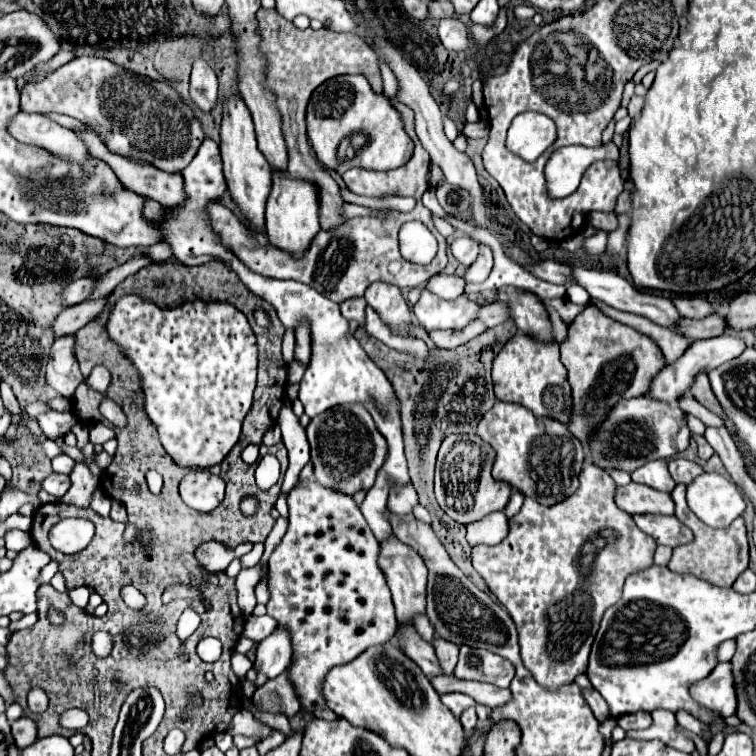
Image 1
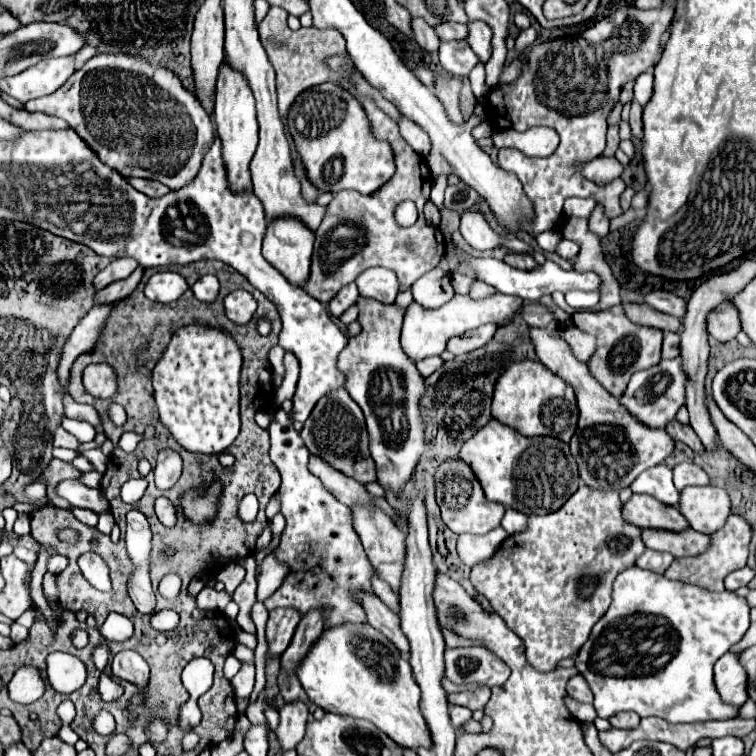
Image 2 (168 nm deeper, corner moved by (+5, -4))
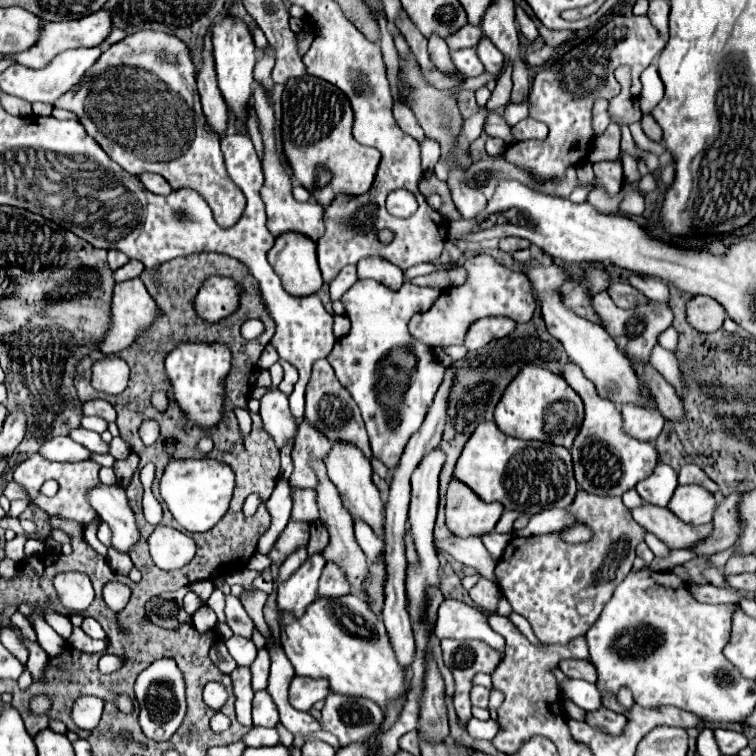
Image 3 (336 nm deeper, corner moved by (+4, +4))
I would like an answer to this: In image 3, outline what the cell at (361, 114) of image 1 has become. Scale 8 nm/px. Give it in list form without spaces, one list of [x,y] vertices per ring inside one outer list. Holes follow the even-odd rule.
[[[310,74],[292,78],[284,86],[282,110],[284,154],[292,166],[294,178],[310,190],[314,200],[328,206],[340,190],[354,196],[368,192],[376,178],[380,152],[354,140],[352,106],[340,88]]]

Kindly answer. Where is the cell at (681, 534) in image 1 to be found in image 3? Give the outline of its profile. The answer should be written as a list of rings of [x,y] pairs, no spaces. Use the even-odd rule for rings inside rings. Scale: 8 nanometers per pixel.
[[[730,494],[728,498],[722,498],[712,522],[714,524],[712,532],[704,540],[700,540],[700,544],[694,544],[688,550],[692,550],[694,554],[714,554],[732,546],[732,542],[740,534],[740,524],[736,518],[738,500],[740,500],[738,494]]]

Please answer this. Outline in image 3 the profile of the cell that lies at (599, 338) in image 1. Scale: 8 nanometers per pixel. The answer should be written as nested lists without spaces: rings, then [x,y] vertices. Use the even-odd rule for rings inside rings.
[[[600,292],[592,298],[592,308],[600,318],[602,328],[618,342],[620,352],[630,360],[630,366],[636,368],[636,364],[648,364],[650,362],[650,352],[658,344],[658,336],[672,326],[672,312],[668,304],[658,304],[650,302],[646,306],[636,306],[632,310],[622,310],[618,308],[606,292]]]

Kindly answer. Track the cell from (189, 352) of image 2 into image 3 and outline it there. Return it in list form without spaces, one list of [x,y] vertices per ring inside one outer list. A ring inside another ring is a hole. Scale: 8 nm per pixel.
[[[184,342],[166,356],[166,376],[172,384],[174,402],[182,410],[188,422],[200,428],[214,428],[224,420],[224,400],[226,400],[226,378],[232,368],[232,352],[226,344],[214,342]]]

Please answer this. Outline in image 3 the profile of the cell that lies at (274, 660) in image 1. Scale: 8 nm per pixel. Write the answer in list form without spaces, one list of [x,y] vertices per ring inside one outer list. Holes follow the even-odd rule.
[[[314,554],[290,576],[290,580],[286,580],[278,586],[276,602],[278,602],[280,612],[290,612],[296,618],[304,616],[308,604],[312,604],[312,600],[316,600],[318,578],[320,578],[324,564],[326,564],[324,556]]]

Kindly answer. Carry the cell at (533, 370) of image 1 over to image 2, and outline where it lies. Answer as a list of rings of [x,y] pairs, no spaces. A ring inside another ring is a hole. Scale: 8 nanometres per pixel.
[[[515,362],[495,384],[495,396],[491,404],[491,414],[505,426],[511,426],[523,436],[555,436],[563,442],[569,442],[577,428],[577,402],[571,386],[565,384],[559,376],[551,374],[541,362]]]

